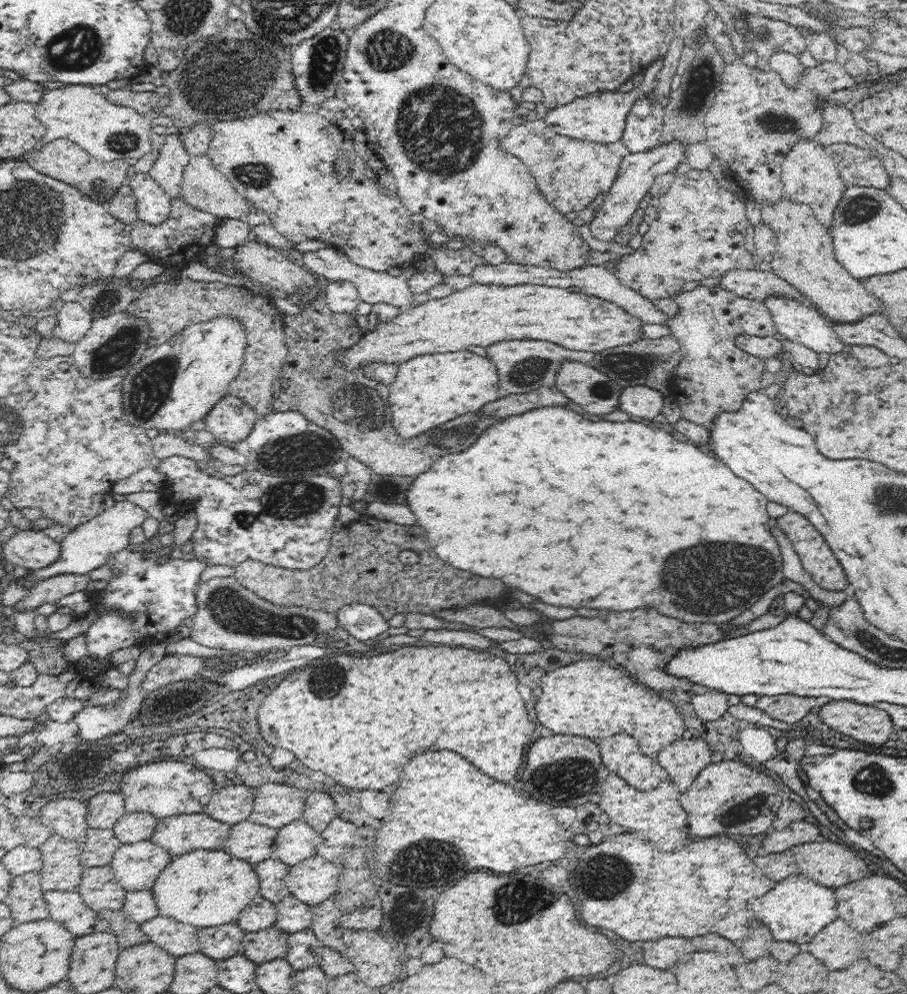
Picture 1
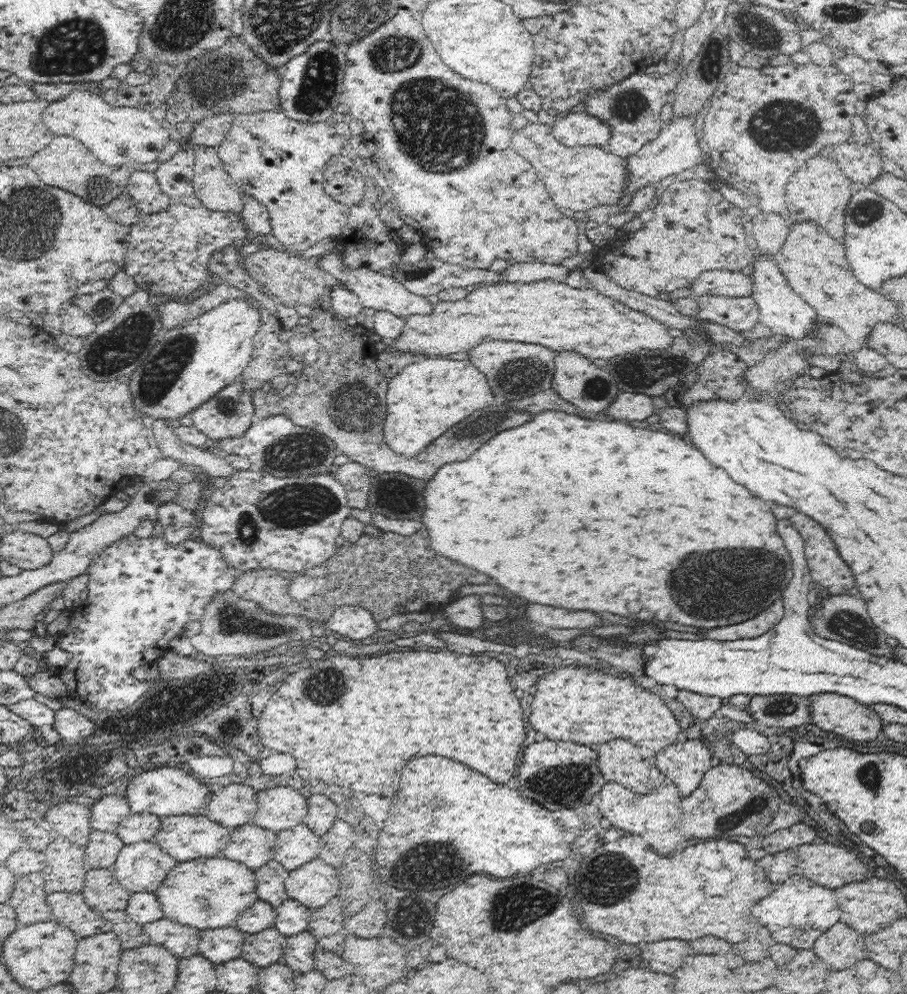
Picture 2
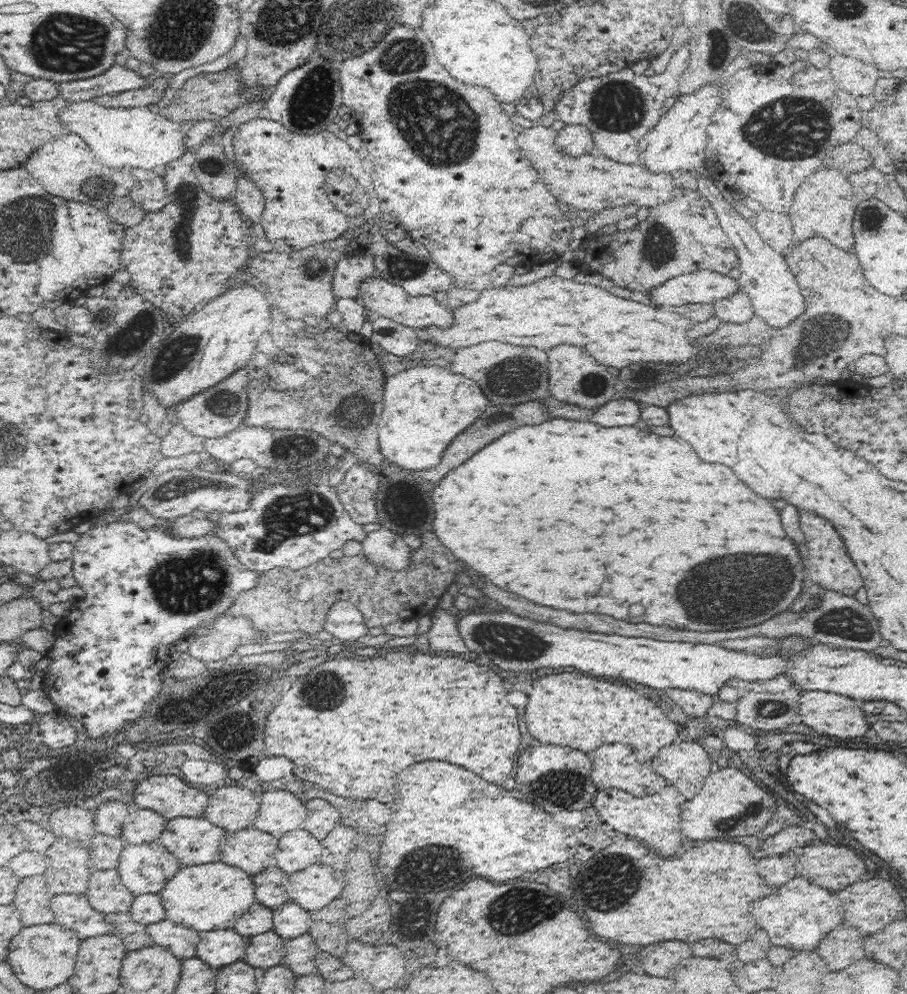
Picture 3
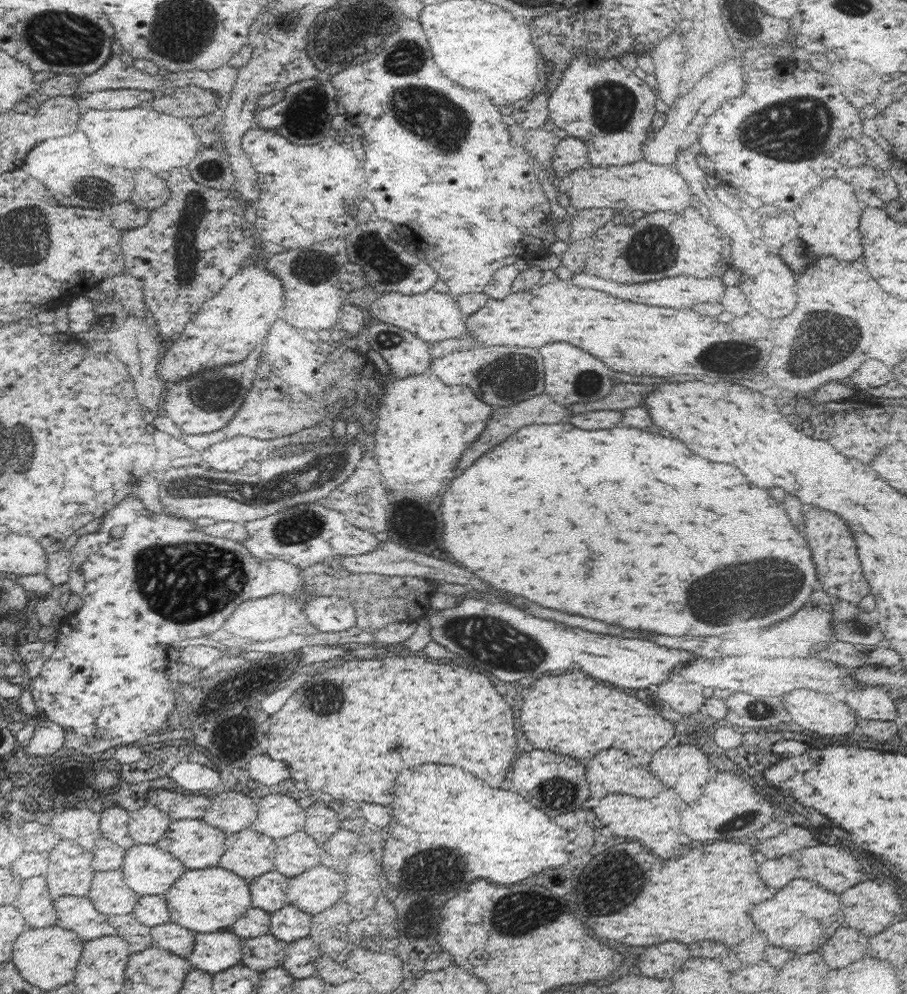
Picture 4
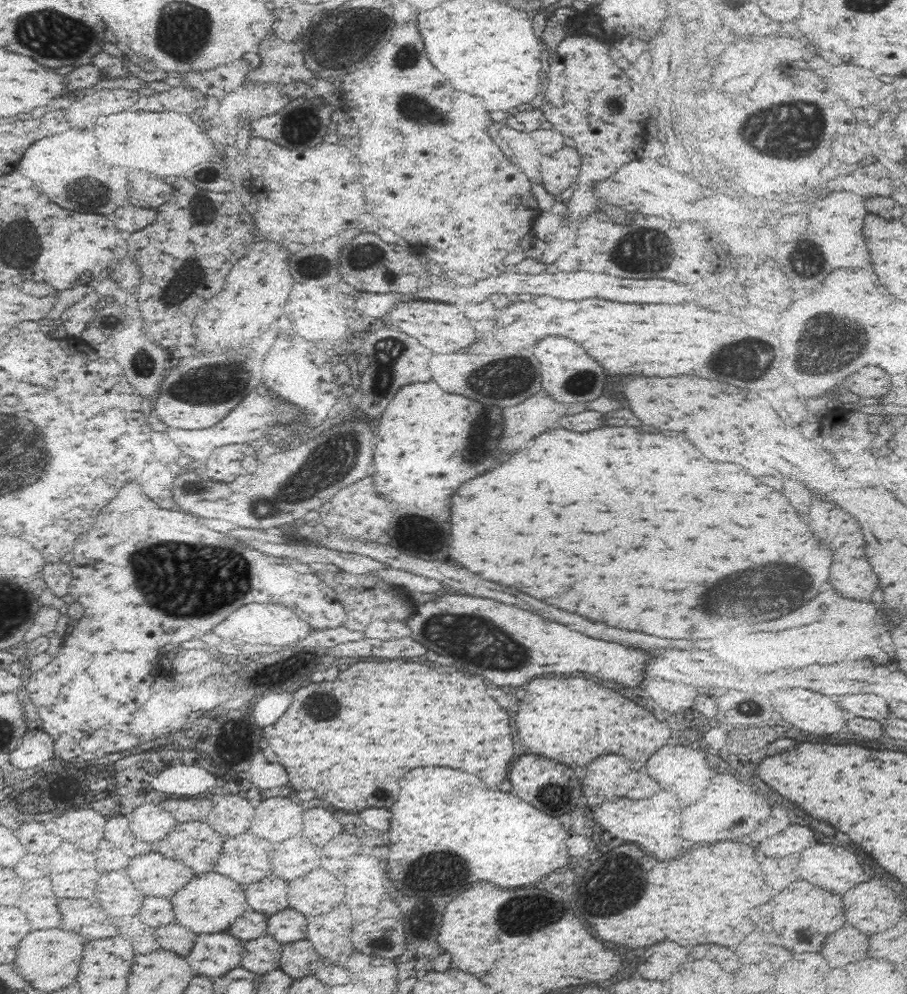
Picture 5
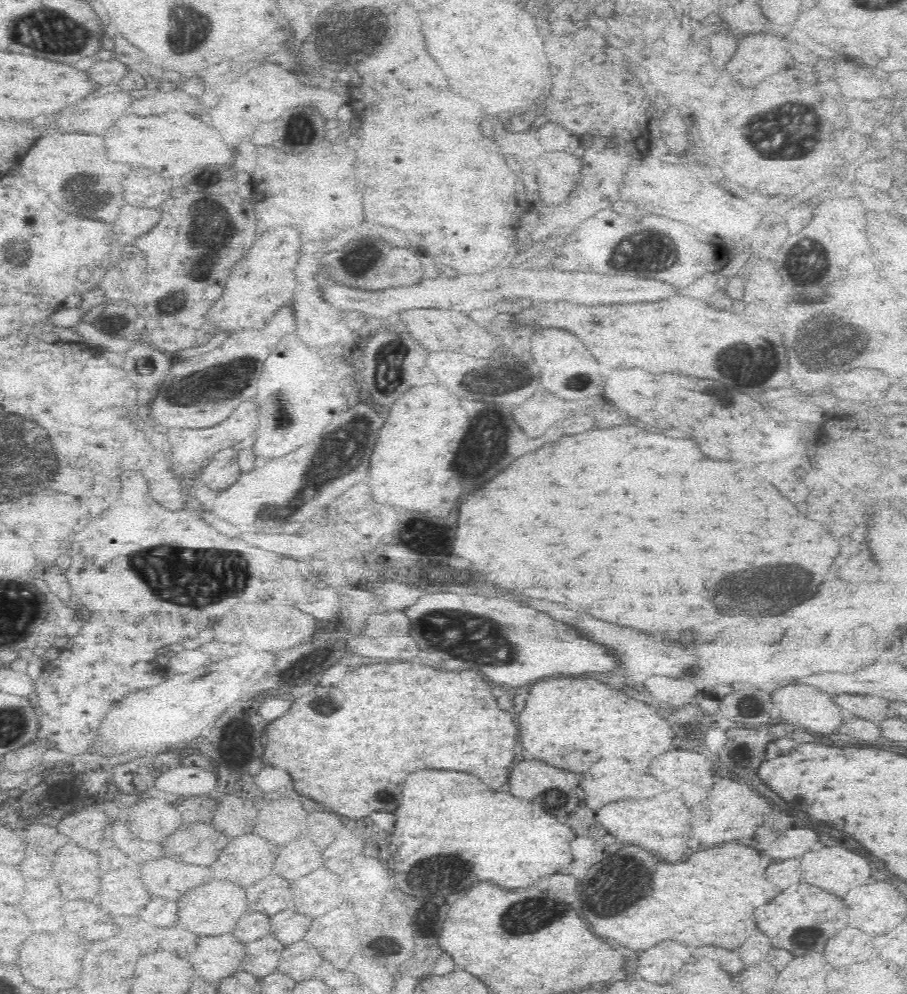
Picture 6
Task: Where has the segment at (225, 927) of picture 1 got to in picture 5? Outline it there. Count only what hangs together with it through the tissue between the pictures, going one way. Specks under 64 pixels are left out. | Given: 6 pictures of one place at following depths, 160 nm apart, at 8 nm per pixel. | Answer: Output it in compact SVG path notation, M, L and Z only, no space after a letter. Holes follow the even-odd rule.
M230 934L198 936L188 962L196 974L218 978L240 966L242 950L244 944Z

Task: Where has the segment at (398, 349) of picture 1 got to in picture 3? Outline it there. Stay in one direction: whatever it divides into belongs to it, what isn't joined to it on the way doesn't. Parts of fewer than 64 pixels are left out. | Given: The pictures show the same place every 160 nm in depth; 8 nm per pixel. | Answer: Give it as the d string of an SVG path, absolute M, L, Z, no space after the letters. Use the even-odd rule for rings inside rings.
M557 275L546 278L542 282L542 288L554 300L540 300L540 282L530 284L530 286L518 286L518 288L516 285L510 285L510 288L500 288L498 292L496 292L496 288L484 290L476 302L452 310L454 322L456 322L452 328L430 327L426 329L426 332L430 334L428 342L435 344L435 346L460 348L460 346L480 344L486 340L500 340L500 342L510 342L516 346L536 346L540 350L554 348L558 344L574 344L574 346L588 350L590 356L594 356L600 364L608 364L608 366L616 366L616 368L622 368L622 366L628 366L634 362L686 364L686 362L694 360L701 352L701 344L695 342L692 346L690 337L686 336L686 326L694 328L695 323L690 318L686 320L682 314L666 312L656 306L642 306L640 302L614 296L600 286L578 284L572 279L562 279Z

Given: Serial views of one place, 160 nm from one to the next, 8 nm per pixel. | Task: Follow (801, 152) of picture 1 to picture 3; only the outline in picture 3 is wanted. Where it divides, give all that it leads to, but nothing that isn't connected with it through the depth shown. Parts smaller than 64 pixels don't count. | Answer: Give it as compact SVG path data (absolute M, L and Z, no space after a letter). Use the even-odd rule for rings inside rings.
M820 168L820 172L808 176L806 182L796 190L792 202L792 224L796 242L802 242L810 236L822 236L842 250L852 248L854 246L854 236L850 236L852 218L858 206L854 192L857 191L852 189L852 184L848 182L848 178L844 178L844 174L840 174L840 178L836 177L836 169L830 172L826 168Z

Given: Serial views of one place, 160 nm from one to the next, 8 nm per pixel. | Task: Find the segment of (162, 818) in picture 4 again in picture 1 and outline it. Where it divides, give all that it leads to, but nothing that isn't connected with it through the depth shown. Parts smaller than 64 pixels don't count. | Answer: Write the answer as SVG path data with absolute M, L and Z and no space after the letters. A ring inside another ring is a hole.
M124 813L112 829L121 843L134 844L150 839L157 821L151 813Z

